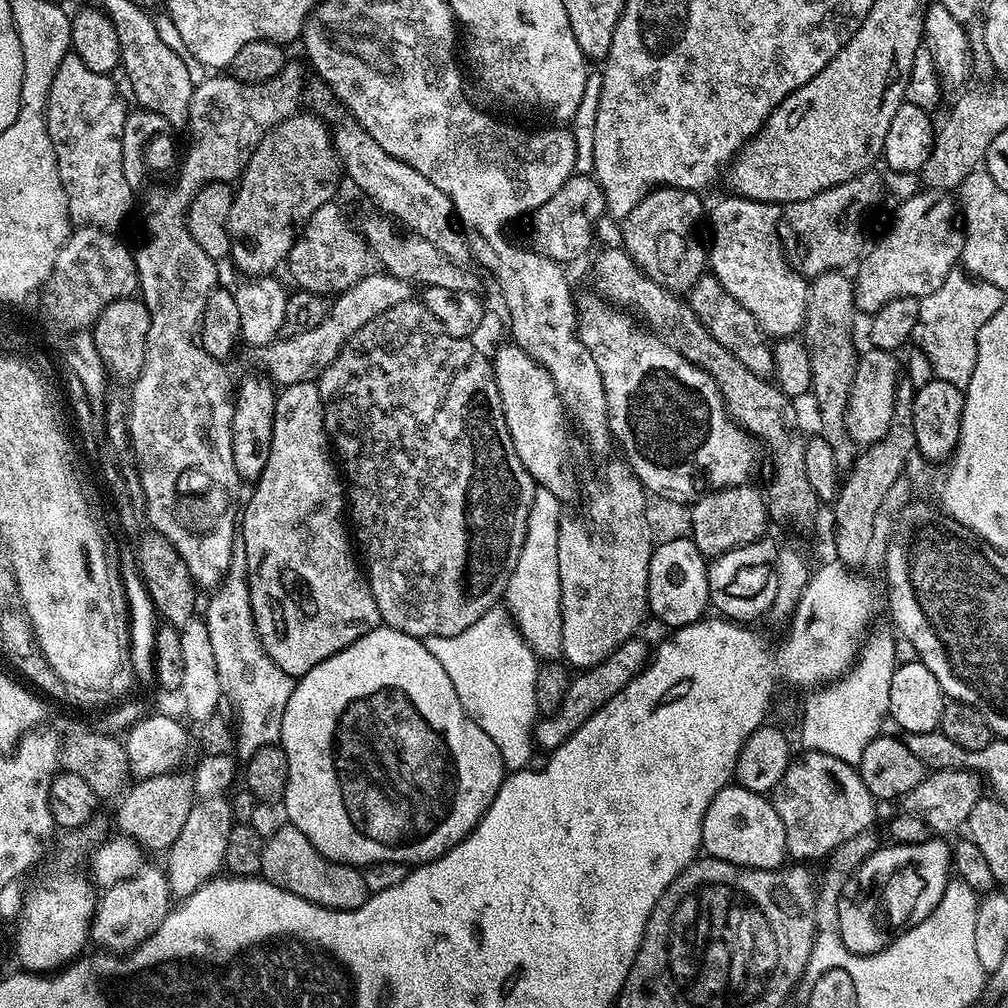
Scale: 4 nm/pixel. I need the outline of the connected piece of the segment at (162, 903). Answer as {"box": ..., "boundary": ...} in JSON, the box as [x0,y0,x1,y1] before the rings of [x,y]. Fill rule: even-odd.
{"box":[94,863,173,954],"boundary":[[[145,863],[132,877],[99,893],[94,913],[94,940],[113,954],[131,952],[162,924],[173,899],[168,888],[168,873],[163,867]]]}

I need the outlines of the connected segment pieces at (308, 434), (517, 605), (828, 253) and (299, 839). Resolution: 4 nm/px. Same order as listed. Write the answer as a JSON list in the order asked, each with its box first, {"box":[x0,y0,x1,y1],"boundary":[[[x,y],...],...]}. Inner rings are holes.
[{"box":[238,382,382,678],"boundary":[[[295,382],[293,385],[286,385],[279,389],[274,406],[274,438],[270,442],[270,459],[266,461],[266,470],[262,470],[260,479],[255,481],[253,488],[256,489],[253,490],[252,497],[249,498],[248,505],[244,508],[244,520],[242,516],[238,524],[238,534],[245,539],[246,544],[250,606],[253,607],[258,634],[269,655],[275,657],[276,662],[283,665],[286,674],[299,678],[305,676],[314,666],[318,666],[320,661],[350,647],[355,640],[362,638],[367,632],[381,627],[382,624],[378,602],[374,602],[374,594],[368,585],[368,577],[354,551],[354,544],[350,539],[349,529],[346,527],[346,488],[342,483],[341,473],[334,463],[333,453],[330,451],[328,433],[324,430],[324,403],[320,397],[319,383]]]},{"box":[503,487,563,658],"boundary":[[[537,487],[532,499],[530,518],[526,522],[526,538],[520,551],[518,566],[503,595],[512,621],[520,629],[524,641],[540,658],[556,658],[563,653],[562,606],[558,578],[558,530],[562,519],[560,508],[562,502],[557,496],[550,494],[550,490]]]},{"box":[776,170,884,278],"boundary":[[[876,170],[861,172],[859,176],[844,183],[838,183],[830,190],[824,190],[813,198],[800,199],[798,202],[787,204],[780,214],[779,225],[776,228],[777,239],[788,263],[796,267],[797,272],[805,278],[815,278],[824,272],[841,271],[855,265],[861,259],[860,230],[857,225],[860,215],[867,208],[872,208],[884,196],[884,180]]]},{"box":[261,822,370,909],"boundary":[[[290,822],[281,826],[265,839],[261,854],[261,877],[279,888],[316,905],[332,909],[358,909],[368,901],[370,895],[363,871],[355,865],[339,860],[328,860],[297,827]]]}]

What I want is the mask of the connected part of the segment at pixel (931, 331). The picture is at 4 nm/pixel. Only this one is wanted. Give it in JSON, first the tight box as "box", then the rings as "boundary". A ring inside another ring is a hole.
{"box":[916,270,1005,390],"boundary":[[[963,270],[946,274],[946,282],[942,282],[934,294],[921,299],[916,336],[935,379],[949,382],[961,390],[967,388],[977,361],[977,336],[1004,303],[1005,289],[975,279]]]}

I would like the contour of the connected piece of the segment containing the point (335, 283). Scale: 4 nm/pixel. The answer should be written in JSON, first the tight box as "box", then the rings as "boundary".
{"box":[286,200,370,296],"boundary":[[[331,200],[324,203],[311,215],[297,233],[291,254],[286,261],[293,278],[311,295],[329,296],[339,294],[354,286],[367,275],[370,253],[366,241],[357,230],[345,224],[343,210]]]}

